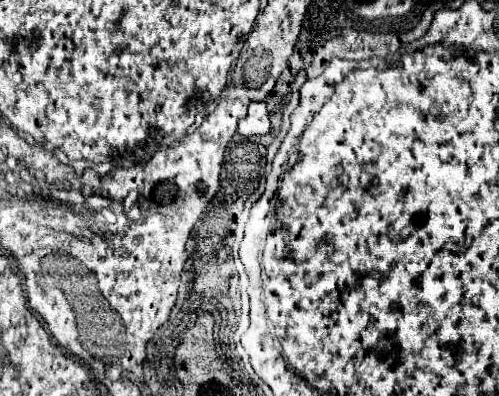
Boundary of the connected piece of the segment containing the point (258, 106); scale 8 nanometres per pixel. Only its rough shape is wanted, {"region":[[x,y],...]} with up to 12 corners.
{"region":[[251,101],[239,121],[243,137],[269,133],[265,101]]}

